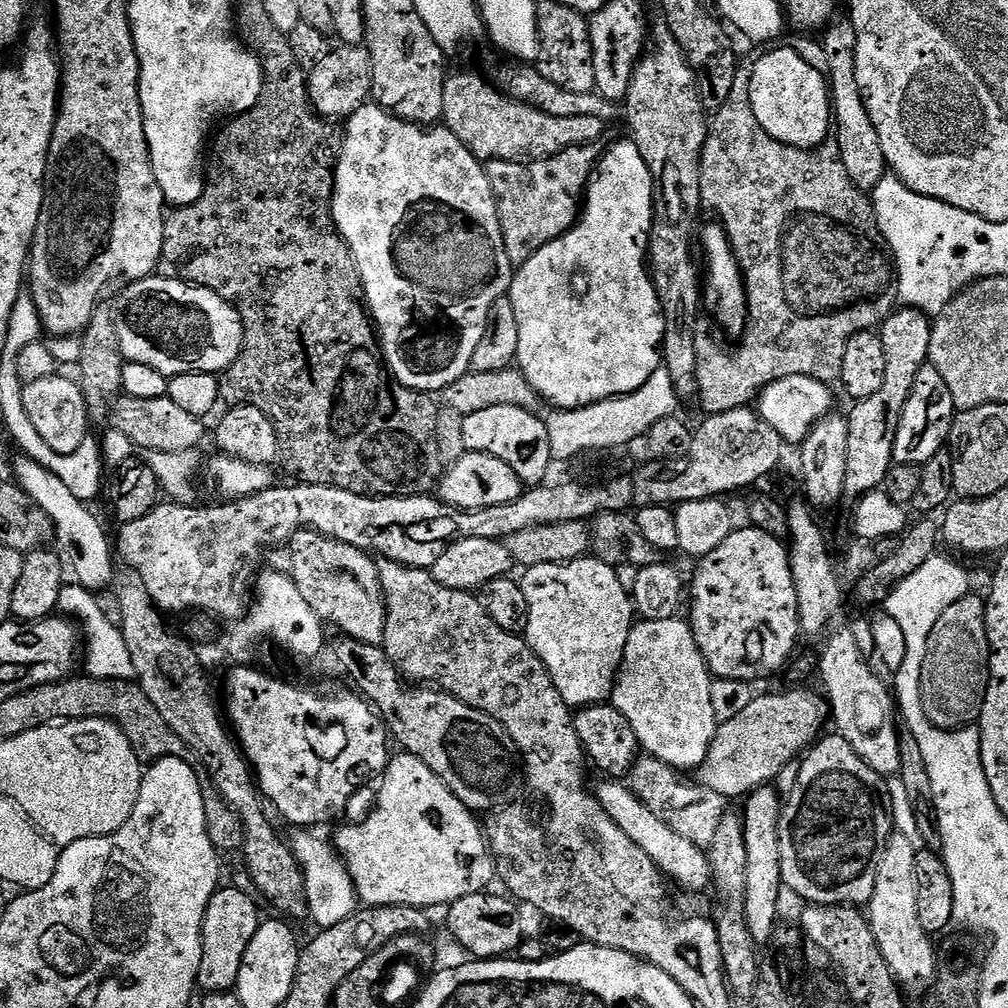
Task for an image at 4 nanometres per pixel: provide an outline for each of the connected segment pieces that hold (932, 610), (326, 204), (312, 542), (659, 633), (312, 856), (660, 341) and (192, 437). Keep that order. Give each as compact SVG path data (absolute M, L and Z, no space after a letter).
M935 554L925 562L924 566L918 568L914 574L906 577L889 591L884 602L884 608L890 617L896 620L908 641L909 651L921 649L915 638L925 639L932 632L938 618L954 604L969 595L970 578L967 572L954 561Z
M272 80L272 84L268 85L268 96L260 97L260 101L249 112L241 112L225 124L228 125L220 133L215 133L210 144L212 161L207 161L206 164L204 193L200 195L198 202L189 204L187 208L176 208L167 213L163 254L167 263L169 260L176 264L180 271L177 272L179 279L195 284L198 288L217 292L240 313L240 319L244 321L244 347L240 349L240 357L228 369L226 378L220 380L221 397L225 401L232 400L228 402L233 405L249 404L267 414L280 441L283 455L288 455L288 460L296 471L297 481L350 490L359 496L419 496L431 493L442 475L431 443L434 421L432 405L436 400L431 395L397 386L390 379L378 351L378 336L374 331L373 321L362 303L364 289L360 286L356 264L348 250L348 243L340 237L332 220L332 178L338 155L338 138L333 133L335 130L337 133L337 125L327 123L314 113L308 99L308 85L300 88L300 80Z
M311 530L293 534L290 547L292 581L316 617L325 625L333 624L349 640L383 645L386 606L377 561L360 548L331 540L329 536L321 536Z
M687 619L640 620L633 623L632 633L626 642L624 660L616 674L616 687L612 689L611 703L630 722L637 738L657 760L666 762L669 768L696 770L703 763L716 736L718 721L710 700L713 675L696 644L696 635Z
M297 831L293 840L289 841L292 853L303 869L304 884L303 897L306 898L310 914L314 917L319 929L336 926L353 915L358 908L356 888L353 886L352 876L348 872L343 857L328 841L314 838L311 831Z
M624 138L617 144L610 145L608 149L605 147L600 159L596 161L592 179L588 181L587 189L582 197L582 211L572 229L559 236L554 242L542 246L542 250L538 250L538 254L531 256L525 264L519 265L518 271L513 275L510 307L518 322L516 364L519 371L523 372L530 382L530 386L539 394L541 401L548 403L549 400L553 409L580 409L588 404L602 402L604 399L628 396L642 387L654 374L656 368L661 367L664 346L664 311L660 308L660 299L650 271L650 237L653 232L654 181L652 172L648 169L646 158L642 158L642 150L638 150L638 146L631 138Z
M124 394L112 405L112 424L129 445L137 444L144 448L145 453L191 452L199 449L205 421L194 414L186 414L186 410L182 410L182 406L175 404L168 395L140 398Z

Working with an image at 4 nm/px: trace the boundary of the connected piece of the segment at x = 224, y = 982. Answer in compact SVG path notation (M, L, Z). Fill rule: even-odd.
M221 887L212 895L204 915L204 961L196 979L197 985L205 993L226 992L235 989L238 970L246 946L253 938L262 922L258 916L255 902L244 892L236 888Z

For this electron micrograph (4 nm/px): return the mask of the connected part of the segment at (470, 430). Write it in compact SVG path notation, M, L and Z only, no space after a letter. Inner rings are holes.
M490 406L490 410L478 410L478 414L463 417L459 424L461 442L467 451L485 452L506 462L518 474L521 485L540 486L549 479L548 471L554 468L554 461L547 426L539 415L518 406Z

